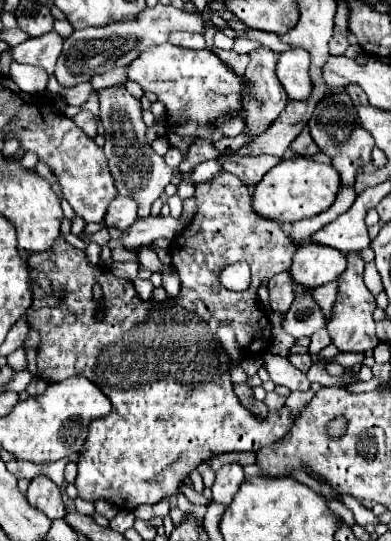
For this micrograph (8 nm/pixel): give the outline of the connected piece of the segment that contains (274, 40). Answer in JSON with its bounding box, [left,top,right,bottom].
[235,28,293,54]

